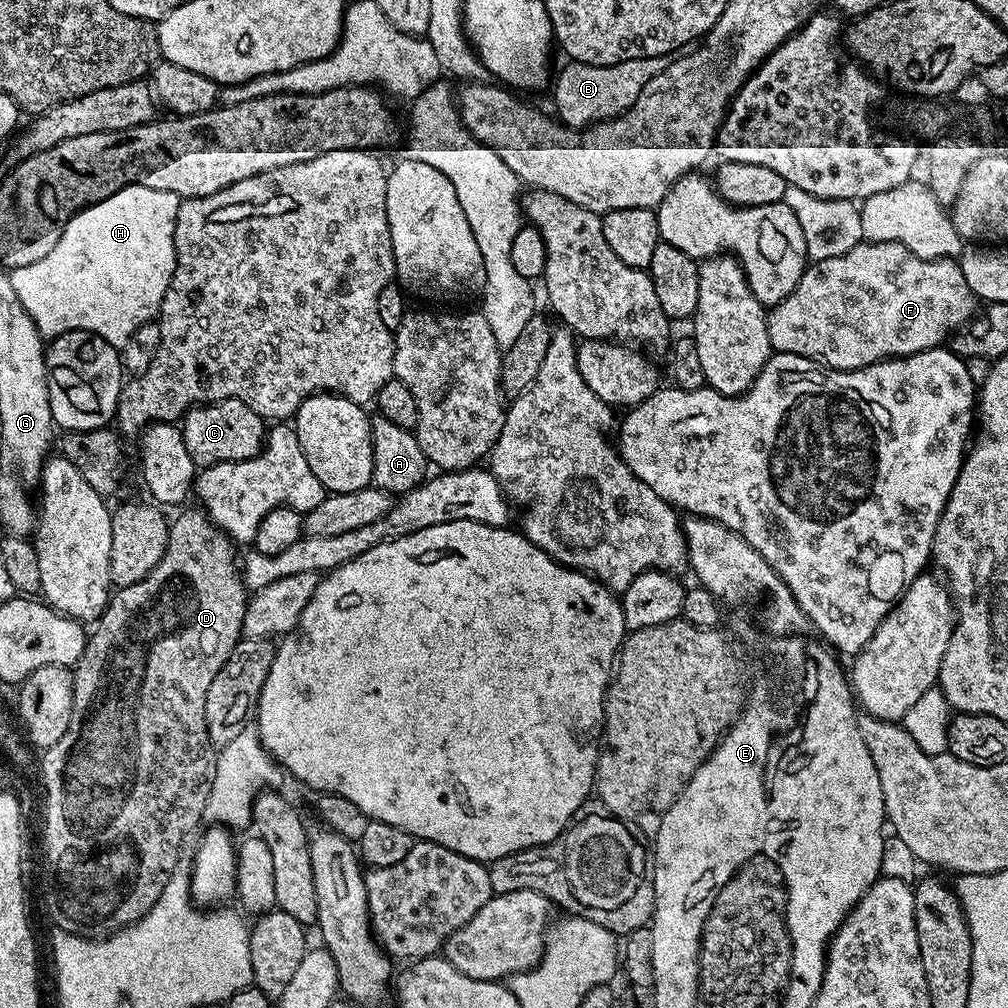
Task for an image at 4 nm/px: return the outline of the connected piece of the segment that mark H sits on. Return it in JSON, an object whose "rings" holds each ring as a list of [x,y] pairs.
{"rings":[[[141,184],[126,186],[122,190],[118,190],[118,194],[110,194],[110,198],[75,212],[66,222],[66,226],[62,230],[62,238],[58,238],[58,246],[54,246],[54,250],[50,250],[50,254],[46,254],[46,258],[41,258],[39,262],[30,262],[30,266],[11,269],[10,275],[14,282],[14,291],[18,293],[18,302],[22,302],[22,306],[26,306],[26,310],[30,314],[30,318],[34,318],[34,326],[40,331],[41,337],[51,338],[66,334],[70,330],[86,330],[87,332],[96,332],[98,338],[106,338],[106,342],[110,342],[110,346],[119,350],[126,346],[126,342],[130,342],[130,338],[136,333],[138,326],[155,321],[162,298],[170,286],[170,278],[176,269],[174,226],[176,225],[176,215],[180,209],[180,201],[181,197],[170,194],[166,190],[150,190],[150,186]]]}

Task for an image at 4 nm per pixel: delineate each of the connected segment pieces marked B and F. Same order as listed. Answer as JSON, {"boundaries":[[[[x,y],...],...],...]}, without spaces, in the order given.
{"boundaries":[[[[691,39],[683,46],[678,46],[669,54],[660,54],[654,58],[627,59],[624,62],[615,63],[614,66],[590,66],[589,63],[569,61],[552,82],[554,86],[555,115],[561,123],[570,128],[584,128],[599,120],[612,119],[620,115],[629,106],[633,105],[642,92],[642,87],[660,74],[679,58],[694,54],[701,46],[701,41]]],[[[861,242],[854,250],[838,254],[838,258],[809,263],[798,286],[794,286],[785,300],[771,305],[768,333],[773,353],[798,354],[802,358],[819,360],[829,368],[853,372],[880,360],[941,347],[977,312],[977,298],[970,286],[966,286],[966,278],[962,278],[962,270],[955,259],[923,260],[898,242]]]]}

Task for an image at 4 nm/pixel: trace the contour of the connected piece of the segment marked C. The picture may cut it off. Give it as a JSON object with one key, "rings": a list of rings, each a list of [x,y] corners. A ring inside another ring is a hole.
{"rings":[[[219,400],[188,409],[182,417],[180,433],[197,469],[209,468],[222,462],[257,456],[266,443],[266,421],[241,400]]]}

